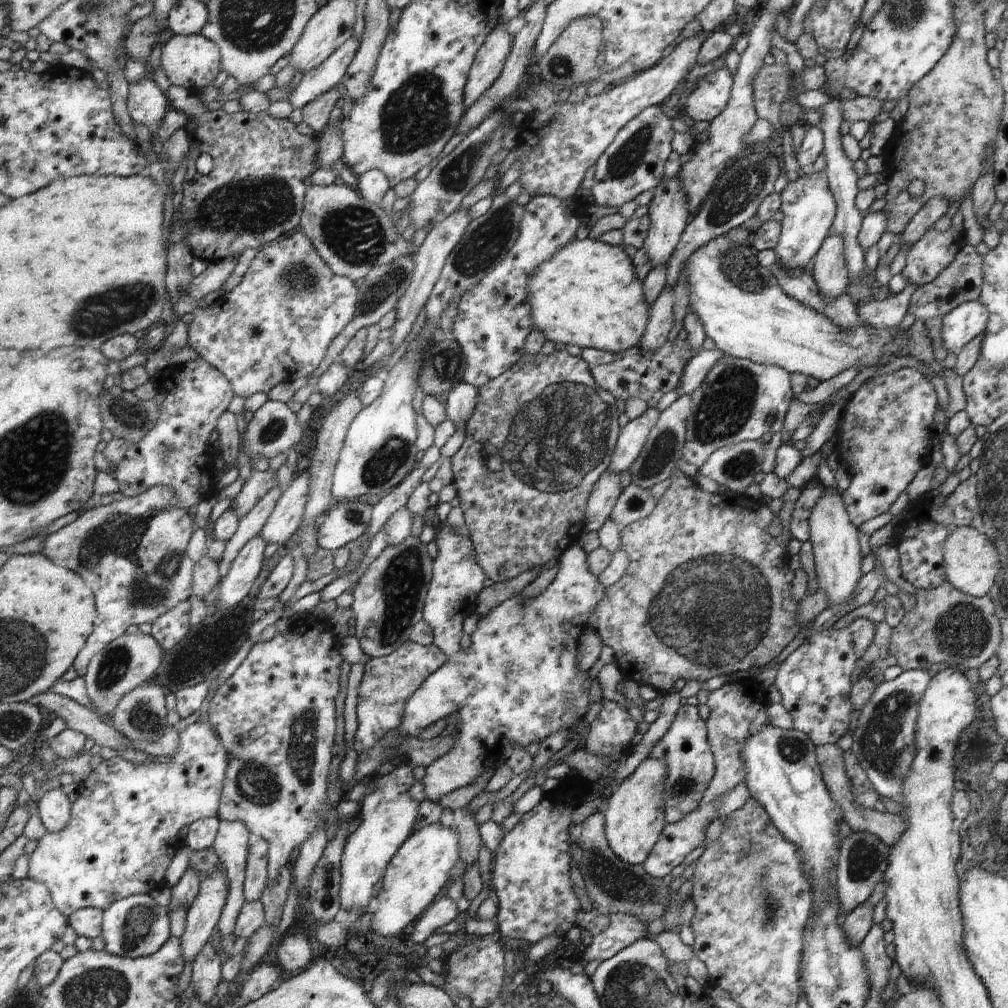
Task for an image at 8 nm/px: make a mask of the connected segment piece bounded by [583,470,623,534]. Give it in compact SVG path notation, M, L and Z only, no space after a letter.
M603 472L601 478L593 484L587 510L585 510L585 526L583 534L597 532L599 526L605 522L605 518L611 516L611 510L621 496L623 488L619 486L619 474L617 472Z

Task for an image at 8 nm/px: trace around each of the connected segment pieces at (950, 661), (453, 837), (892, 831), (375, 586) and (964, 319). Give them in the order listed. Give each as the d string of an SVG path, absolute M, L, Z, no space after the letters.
M947 580L933 590L917 590L913 596L915 596L915 606L909 612L905 612L905 616L899 620L899 624L891 630L889 636L887 654L897 660L897 666L901 666L903 672L927 670L931 664L945 662L949 668L955 668L965 674L969 668L979 668L985 660L997 654L997 648L1001 644L1001 624L995 616L995 606L989 596L983 598L967 596L961 590L953 588Z
M439 822L419 832L411 832L411 838L397 852L395 860L387 870L387 876L383 878L383 890L377 896L379 910L371 920L371 930L379 936L397 936L405 932L407 924L413 926L427 912L427 908L433 906L435 900L445 894L451 884L455 864L459 860L461 842L455 826L443 826Z
M825 744L825 746L817 746L815 748L815 756L817 756L817 764L821 768L821 774L823 774L823 782L827 786L827 792L829 796L833 798L833 802L841 808L843 812L843 822L847 828L851 828L851 832L869 832L869 834L875 834L881 842L885 842L889 848L893 848L897 844L897 840L907 832L907 822L903 820L903 816L899 814L881 814L877 810L859 810L855 808L853 804L853 792L851 792L851 786L847 782L847 776L845 776L845 762L843 762L843 752L839 750L837 744Z
M411 536L407 538L407 542L399 544L399 546L387 546L383 556L377 558L377 562L371 564L371 568L365 572L365 576L355 584L353 596L355 596L355 604L353 604L353 616L357 620L357 638L361 640L363 650L371 656L371 658L385 658L395 654L405 642L411 640L413 628L423 620L423 606L427 606L427 598L429 598L429 588L431 588L431 578L433 578L433 558L427 552L427 544L423 544L419 538Z
M965 302L953 308L941 322L941 340L947 352L957 354L969 340L985 332L989 310L981 302Z

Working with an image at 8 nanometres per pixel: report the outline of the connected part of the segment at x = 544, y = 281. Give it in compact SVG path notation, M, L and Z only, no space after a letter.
M591 238L573 240L571 244L567 244L567 248L557 252L549 262L545 262L537 270L537 274L529 282L529 292L533 296L531 306L533 306L535 330L541 330L553 344L557 342L575 344L581 350L595 348L609 354L627 352L641 344L651 304L645 298L643 282L637 278L633 270L633 260L625 256L621 246L619 248L609 246L601 240Z

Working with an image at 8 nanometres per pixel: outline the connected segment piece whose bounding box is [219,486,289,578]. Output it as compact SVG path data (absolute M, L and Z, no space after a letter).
M283 486L281 490L279 490L279 488L271 490L271 492L255 506L255 510L251 510L251 514L247 514L247 516L241 520L237 534L233 536L233 540L227 542L225 556L223 556L223 560L219 562L219 566L221 566L221 578L225 578L225 576L231 572L233 562L239 558L239 554L241 554L241 550L247 546L247 542L253 540L255 536L259 536L259 534L263 532L263 528L267 526L267 522L269 522L271 514L275 512L275 508L277 508L277 504L279 504L279 500L281 500L281 496L283 496L285 490L289 490L289 486Z

